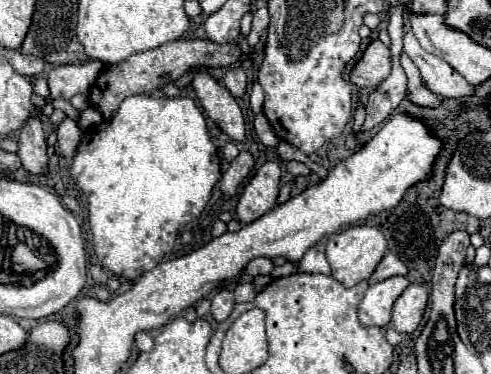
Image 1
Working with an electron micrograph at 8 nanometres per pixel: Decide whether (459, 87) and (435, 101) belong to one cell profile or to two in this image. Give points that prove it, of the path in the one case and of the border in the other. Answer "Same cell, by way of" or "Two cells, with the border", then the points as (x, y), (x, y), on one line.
Two cells, with the border (403, 53), (406, 53), (416, 65), (422, 78), (426, 81), (426, 86), (432, 92), (443, 96), (443, 98)

